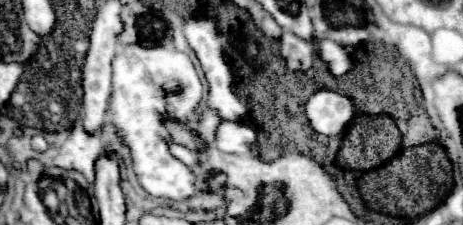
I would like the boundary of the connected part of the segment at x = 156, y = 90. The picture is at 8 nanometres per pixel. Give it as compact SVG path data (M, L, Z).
M126 45L126 51L112 63L112 87L108 113L132 151L132 163L140 185L154 197L190 197L196 191L194 177L184 163L170 155L162 139L162 117L186 121L202 99L202 85L190 57L174 47Z

